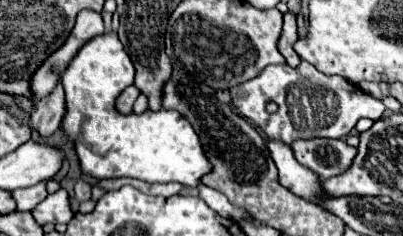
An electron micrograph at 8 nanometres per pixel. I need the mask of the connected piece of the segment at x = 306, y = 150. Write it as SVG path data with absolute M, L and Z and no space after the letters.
M298 140L296 144L292 144L292 150L296 160L316 172L322 180L346 172L356 158L356 148L348 146L344 140Z

